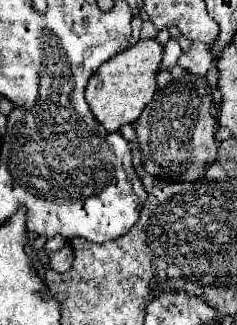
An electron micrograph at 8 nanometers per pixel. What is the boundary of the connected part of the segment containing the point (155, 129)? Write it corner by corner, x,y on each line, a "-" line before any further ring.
184,71
180,79
170,81
166,87
158,87
154,101
144,107
142,115
134,123
138,145
142,153
144,169
168,183
198,181
204,177
206,165
216,161
216,119
212,115
214,87
204,75

